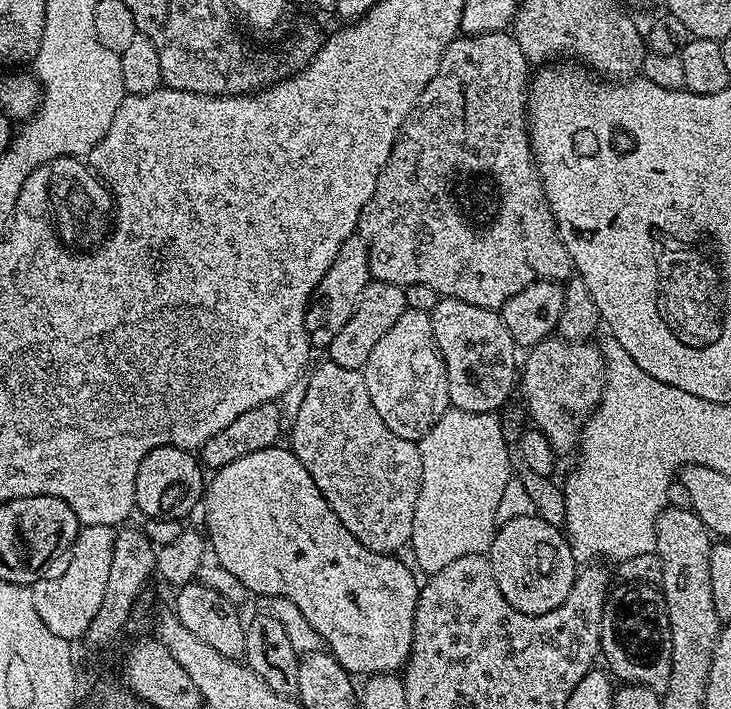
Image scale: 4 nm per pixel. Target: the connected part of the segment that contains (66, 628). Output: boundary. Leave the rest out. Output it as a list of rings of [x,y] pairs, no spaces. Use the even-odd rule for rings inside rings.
[[[83,525],[76,535],[76,543],[63,561],[64,569],[57,576],[45,575],[31,585],[34,610],[38,610],[38,618],[42,618],[42,622],[46,622],[46,627],[58,634],[58,638],[66,638],[69,642],[76,642],[76,639],[79,641],[86,634],[90,622],[94,622],[94,614],[98,614],[98,608],[102,606],[102,594],[106,594],[108,570],[104,566],[88,568],[88,544],[110,546],[115,537],[113,526]]]

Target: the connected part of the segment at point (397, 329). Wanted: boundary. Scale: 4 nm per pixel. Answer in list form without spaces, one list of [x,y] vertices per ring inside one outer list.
[[[409,308],[378,338],[370,358],[366,358],[362,375],[366,390],[370,390],[370,402],[382,417],[382,422],[404,440],[419,441],[435,424],[438,417],[447,412],[448,383],[446,366],[434,338],[434,326],[429,313]]]

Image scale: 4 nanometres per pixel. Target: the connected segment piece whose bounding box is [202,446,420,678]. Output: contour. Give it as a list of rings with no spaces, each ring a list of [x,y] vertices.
[[[280,447],[263,448],[257,452],[246,454],[219,469],[213,475],[216,477],[213,480],[211,477],[207,481],[206,495],[202,500],[202,512],[204,508],[204,516],[208,519],[206,536],[210,541],[211,555],[212,552],[216,555],[213,556],[215,563],[219,564],[221,568],[230,570],[230,574],[234,574],[234,578],[238,578],[238,582],[242,582],[242,586],[246,586],[253,597],[281,596],[282,598],[290,598],[290,602],[294,602],[294,606],[298,606],[298,610],[302,610],[306,622],[310,622],[310,626],[314,626],[314,630],[318,630],[323,647],[331,652],[338,663],[353,677],[367,678],[376,676],[379,672],[399,673],[408,663],[412,635],[414,634],[414,610],[420,597],[420,584],[412,577],[413,569],[411,567],[408,569],[402,561],[395,560],[397,558],[395,555],[387,552],[375,552],[362,546],[362,542],[358,542],[358,538],[354,538],[354,534],[350,534],[350,530],[346,530],[346,526],[342,526],[338,514],[334,514],[334,510],[326,502],[326,498],[318,490],[314,478],[310,478],[310,470],[306,470],[306,466],[302,466],[302,462],[296,457],[291,447]]]

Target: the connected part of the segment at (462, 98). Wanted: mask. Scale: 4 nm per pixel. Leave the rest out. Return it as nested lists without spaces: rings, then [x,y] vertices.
[[[511,31],[487,32],[477,36],[457,35],[446,46],[442,54],[442,62],[438,62],[438,70],[434,78],[422,90],[418,102],[410,110],[406,122],[398,130],[398,138],[390,150],[390,158],[386,158],[386,166],[378,174],[378,182],[374,186],[374,194],[370,194],[370,202],[360,215],[358,234],[366,242],[366,250],[370,258],[370,274],[372,279],[407,286],[425,284],[434,286],[441,297],[470,302],[474,306],[482,306],[499,310],[504,304],[518,294],[518,290],[526,290],[535,280],[555,280],[564,282],[573,275],[572,259],[562,242],[552,217],[552,207],[544,193],[544,184],[540,180],[540,169],[532,154],[532,144],[528,140],[528,97],[530,95],[530,65],[522,54],[522,46],[518,46]]]

